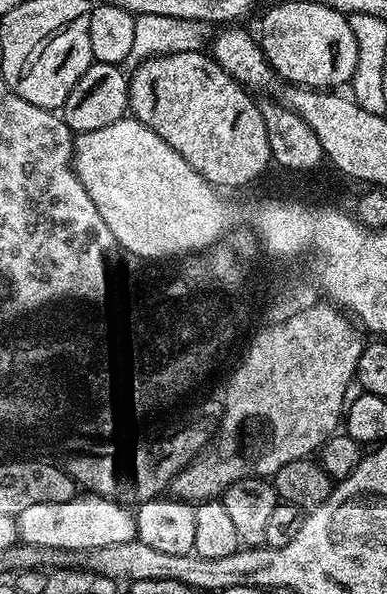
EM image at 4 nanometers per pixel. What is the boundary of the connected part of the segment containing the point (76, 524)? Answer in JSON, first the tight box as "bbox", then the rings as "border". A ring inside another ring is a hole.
{"bbox":[16,493,137,551],"border":[[[81,493],[60,504],[65,521],[51,521],[45,516],[46,504],[31,505],[27,514],[16,516],[17,530],[22,544],[43,549],[67,549],[90,551],[103,545],[119,545],[137,538],[137,521],[134,512],[126,504],[101,495]],[[29,518],[29,519],[28,519]],[[29,527],[29,531],[27,530]]]}

